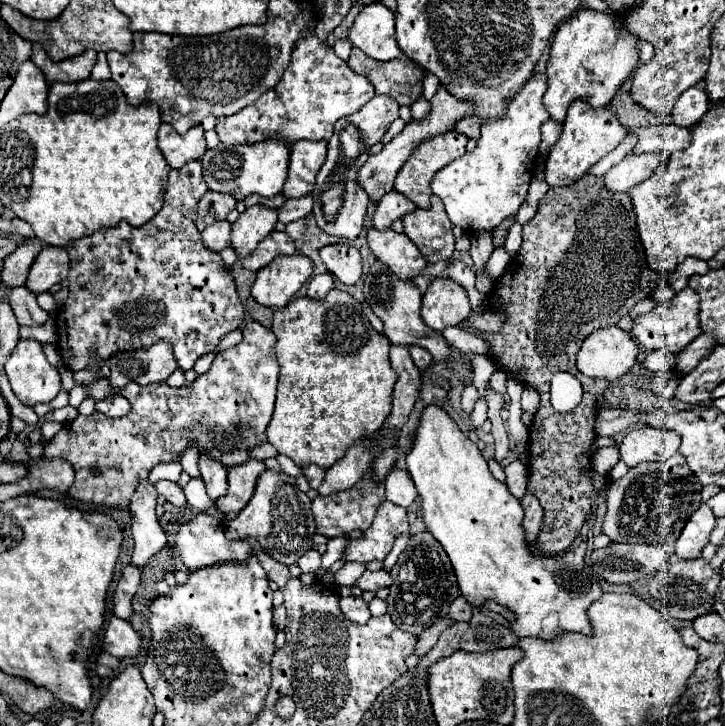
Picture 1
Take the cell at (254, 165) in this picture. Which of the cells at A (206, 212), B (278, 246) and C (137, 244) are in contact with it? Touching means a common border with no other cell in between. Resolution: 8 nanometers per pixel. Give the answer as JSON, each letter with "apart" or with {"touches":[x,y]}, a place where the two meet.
{"A":{"touches":[224,192]},"B":"apart","C":{"touches":[202,175]}}

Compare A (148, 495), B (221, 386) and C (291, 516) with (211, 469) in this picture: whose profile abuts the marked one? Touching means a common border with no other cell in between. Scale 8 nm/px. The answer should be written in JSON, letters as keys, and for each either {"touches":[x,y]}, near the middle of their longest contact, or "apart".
{"A":"apart","B":{"touches":[214,458]},"C":"apart"}

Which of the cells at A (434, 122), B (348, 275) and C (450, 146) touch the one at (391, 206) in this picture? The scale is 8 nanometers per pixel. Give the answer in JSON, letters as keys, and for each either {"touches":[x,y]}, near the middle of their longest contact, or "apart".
{"A":{"touches":[383,194]},"B":"apart","C":{"touches":[406,197]}}

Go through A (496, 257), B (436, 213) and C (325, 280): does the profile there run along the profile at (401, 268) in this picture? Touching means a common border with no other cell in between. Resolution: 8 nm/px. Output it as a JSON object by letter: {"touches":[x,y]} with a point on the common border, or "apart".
{"A":"apart","B":{"touches":[416,247]},"C":"apart"}

